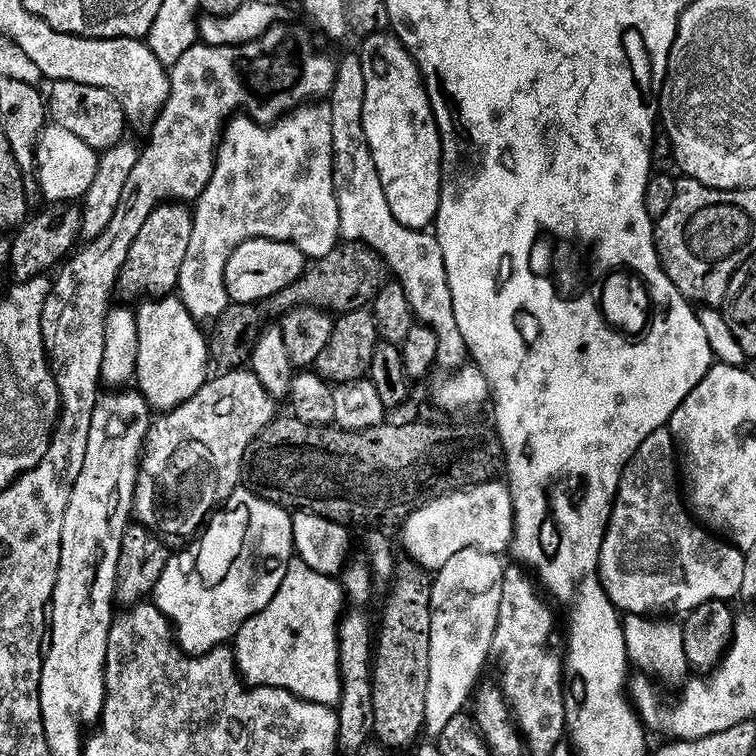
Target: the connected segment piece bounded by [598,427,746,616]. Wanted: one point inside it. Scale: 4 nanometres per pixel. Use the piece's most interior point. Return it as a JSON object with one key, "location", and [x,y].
{"location":[655,554]}

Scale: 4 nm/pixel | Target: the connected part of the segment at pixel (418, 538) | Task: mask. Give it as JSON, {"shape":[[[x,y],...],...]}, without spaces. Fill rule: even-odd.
{"shape":[[[496,483],[472,484],[463,490],[440,494],[409,511],[408,521],[404,524],[404,548],[409,558],[417,560],[416,564],[421,569],[439,570],[446,566],[452,555],[467,548],[477,548],[496,556],[507,553],[512,547],[512,534],[516,530],[516,507],[512,504],[512,489],[507,483]]]}

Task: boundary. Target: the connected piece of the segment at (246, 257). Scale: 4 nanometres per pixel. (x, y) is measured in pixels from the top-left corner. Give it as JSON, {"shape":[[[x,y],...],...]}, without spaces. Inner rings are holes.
{"shape":[[[247,240],[239,244],[228,258],[224,268],[224,285],[233,305],[267,302],[286,286],[299,280],[306,271],[306,258],[293,244],[277,240]],[[261,300],[261,301],[260,301]]]}

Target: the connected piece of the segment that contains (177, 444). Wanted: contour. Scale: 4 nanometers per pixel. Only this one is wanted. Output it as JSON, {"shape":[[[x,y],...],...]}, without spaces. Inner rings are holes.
{"shape":[[[239,368],[222,374],[224,375],[217,380],[216,377],[209,379],[207,384],[200,387],[198,394],[194,394],[194,398],[173,408],[160,418],[160,421],[157,419],[148,432],[146,451],[140,461],[140,472],[137,475],[134,516],[157,537],[195,537],[205,527],[210,513],[221,503],[225,493],[241,483],[244,455],[248,452],[252,440],[274,419],[274,400],[253,371]]]}

